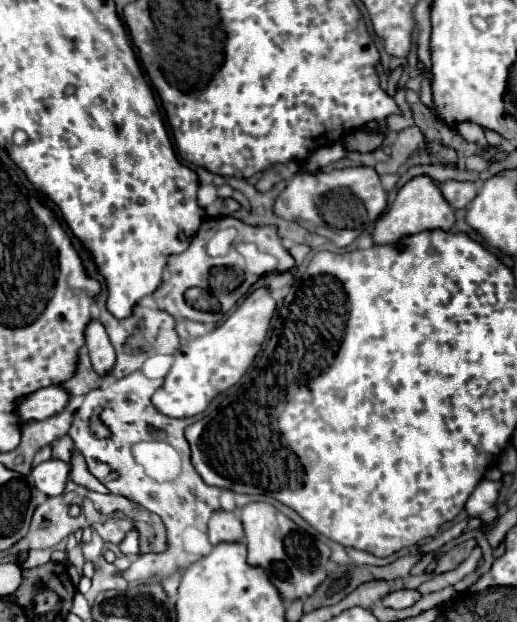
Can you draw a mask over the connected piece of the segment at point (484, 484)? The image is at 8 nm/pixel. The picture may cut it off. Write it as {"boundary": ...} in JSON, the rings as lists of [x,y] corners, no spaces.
{"boundary":[[[483,479],[475,487],[475,491],[471,493],[471,497],[467,499],[467,505],[465,505],[467,515],[481,519],[483,529],[489,529],[493,525],[493,521],[497,519],[495,501],[499,497],[499,489],[501,489],[501,481]]]}

